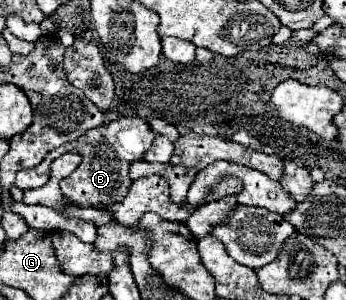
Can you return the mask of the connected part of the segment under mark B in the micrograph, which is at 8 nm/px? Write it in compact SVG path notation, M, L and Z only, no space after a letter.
M122 116L122 118L114 120L114 122L108 122L104 126L98 126L98 128L92 128L92 130L84 132L74 142L68 142L68 144L52 150L38 166L34 166L30 170L20 170L16 174L16 186L22 188L22 190L44 186L48 182L48 178L50 178L48 170L50 170L52 160L62 156L64 152L74 150L74 152L82 154L82 164L70 176L60 180L62 194L66 198L74 198L74 204L78 204L82 208L110 206L114 202L120 202L126 196L126 190L132 184L132 180L128 176L130 162L134 162L138 158L144 158L146 150L152 146L152 140L154 140L154 132L150 130L150 124L146 120L134 118L134 116L128 116L128 118Z

